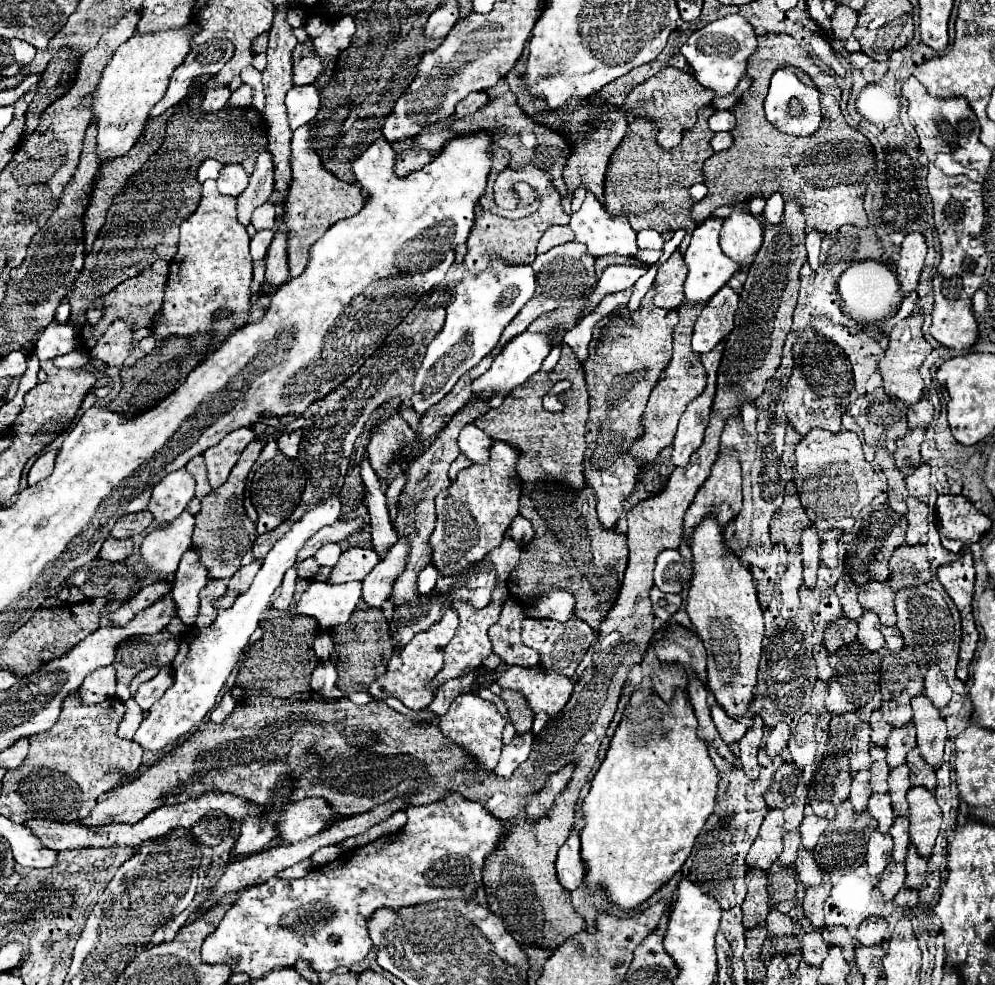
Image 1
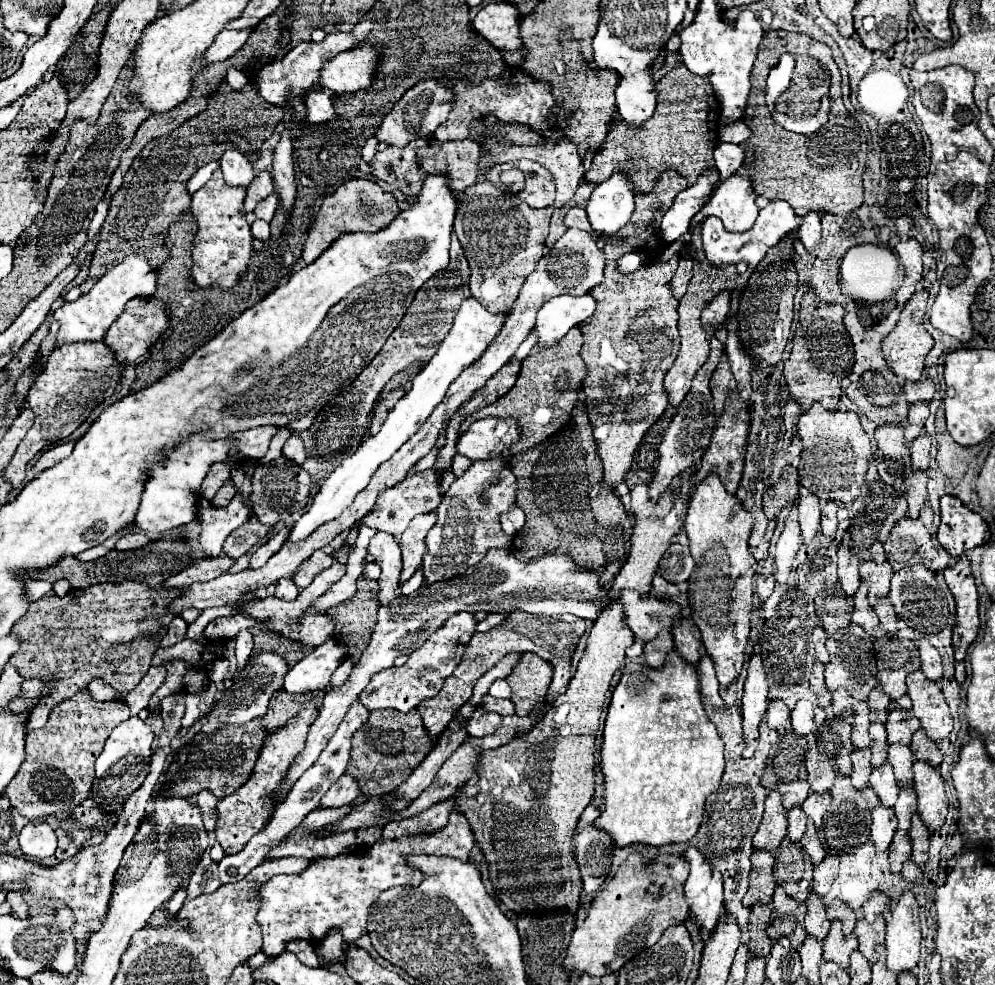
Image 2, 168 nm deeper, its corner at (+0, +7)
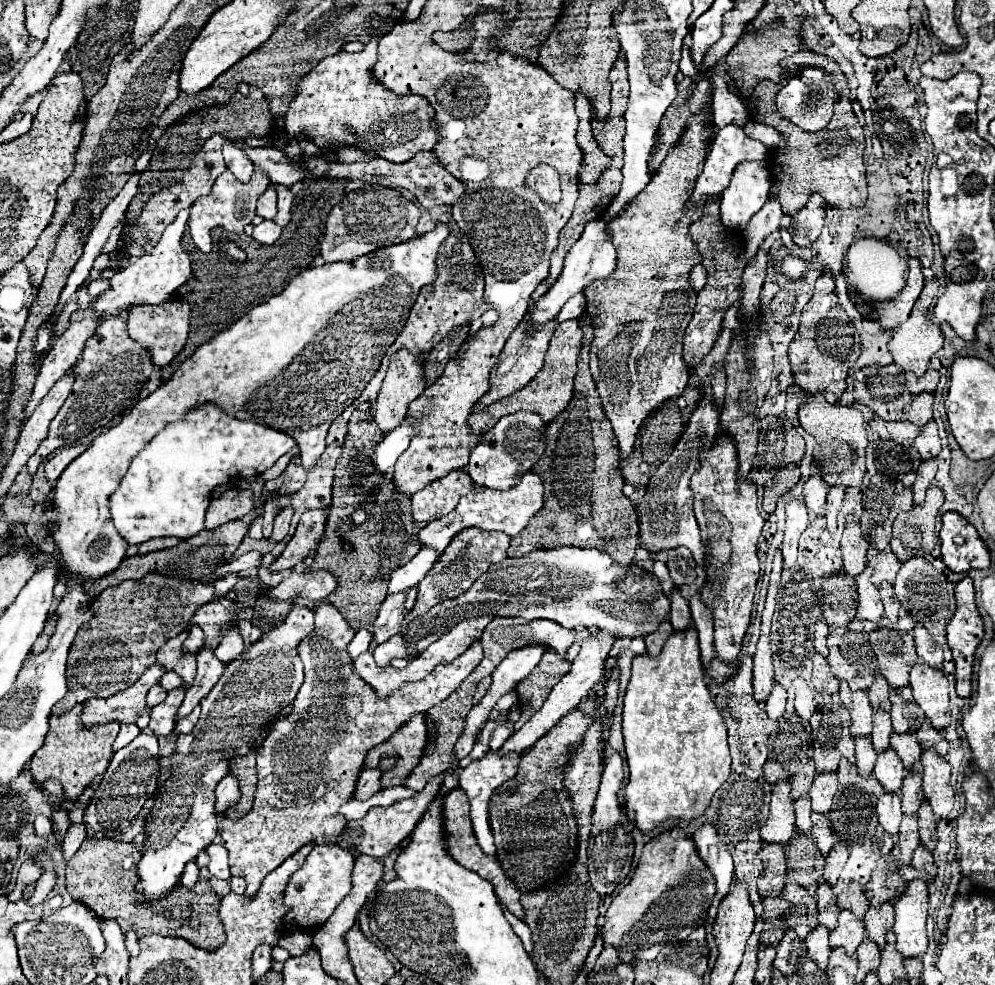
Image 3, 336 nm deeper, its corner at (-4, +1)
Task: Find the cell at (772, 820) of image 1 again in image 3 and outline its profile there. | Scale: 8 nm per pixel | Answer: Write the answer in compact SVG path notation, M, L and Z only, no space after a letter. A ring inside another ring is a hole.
M779 782L771 792L771 814L761 828L761 840L767 844L787 844L793 836L795 808L789 790L791 786L787 782Z

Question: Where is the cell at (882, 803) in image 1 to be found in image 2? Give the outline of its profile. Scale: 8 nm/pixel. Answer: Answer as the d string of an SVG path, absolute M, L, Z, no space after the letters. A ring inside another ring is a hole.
M885 762L879 768L873 768L871 778L869 778L869 786L879 794L879 800L885 806L893 806L895 804L899 786L897 786L897 780L895 780L895 774L893 774L893 768L891 768L889 762Z

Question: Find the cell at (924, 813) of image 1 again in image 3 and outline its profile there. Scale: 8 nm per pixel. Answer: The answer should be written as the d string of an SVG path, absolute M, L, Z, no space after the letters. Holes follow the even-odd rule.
M925 750L923 764L923 794L937 818L945 818L953 810L953 788L949 782L951 766L933 750Z

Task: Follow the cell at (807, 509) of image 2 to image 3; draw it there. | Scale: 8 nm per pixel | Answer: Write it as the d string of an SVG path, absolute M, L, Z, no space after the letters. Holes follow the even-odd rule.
M819 472L811 474L809 480L803 486L803 502L805 502L807 510L813 516L821 516L823 514L825 496L827 496L827 484L823 482L823 478L819 478Z

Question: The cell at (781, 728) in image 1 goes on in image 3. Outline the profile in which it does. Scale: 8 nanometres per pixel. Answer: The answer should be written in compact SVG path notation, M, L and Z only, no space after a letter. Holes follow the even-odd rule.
M775 684L767 702L765 702L765 710L767 710L769 720L781 720L785 716L785 704L787 704L787 692L779 684Z

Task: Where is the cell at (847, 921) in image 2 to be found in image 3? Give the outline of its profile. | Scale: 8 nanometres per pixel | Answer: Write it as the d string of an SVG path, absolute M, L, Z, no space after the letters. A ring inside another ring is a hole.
M853 884L853 886L849 886L845 892L841 892L841 894L837 896L837 908L839 908L839 910L849 910L849 912L853 912L857 918L863 918L863 914L865 914L867 908L869 908L869 900L865 898L863 890L861 890L857 884Z

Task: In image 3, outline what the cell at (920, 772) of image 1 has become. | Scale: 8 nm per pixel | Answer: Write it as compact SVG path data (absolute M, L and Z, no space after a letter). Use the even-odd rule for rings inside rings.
M927 720L923 722L923 726L919 726L919 730L915 732L915 736L917 736L917 742L921 744L923 750L933 748L939 756L945 756L947 754L947 748L949 746L947 746L947 740L945 740L943 732L935 730Z

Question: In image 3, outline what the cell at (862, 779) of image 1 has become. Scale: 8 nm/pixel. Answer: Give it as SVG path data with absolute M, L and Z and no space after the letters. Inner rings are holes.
M857 738L855 750L857 750L857 772L859 776L869 778L873 774L873 766L877 760L877 752L871 746L871 738Z

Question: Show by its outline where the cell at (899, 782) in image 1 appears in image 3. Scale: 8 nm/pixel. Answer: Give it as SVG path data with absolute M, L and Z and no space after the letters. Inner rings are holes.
M891 734L891 748L901 758L905 772L921 772L921 762L919 762L921 746L913 734L905 734L905 736Z

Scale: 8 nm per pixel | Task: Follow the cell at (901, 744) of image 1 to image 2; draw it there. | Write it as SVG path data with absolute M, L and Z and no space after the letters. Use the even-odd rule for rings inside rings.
M901 696L899 700L889 702L885 722L889 744L911 744L911 736L919 726L919 720L911 712L909 696Z

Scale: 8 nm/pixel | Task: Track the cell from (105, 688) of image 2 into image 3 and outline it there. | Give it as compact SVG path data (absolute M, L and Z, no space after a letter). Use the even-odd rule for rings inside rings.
M155 664L149 666L143 676L129 686L123 692L117 692L109 698L93 698L85 702L83 710L83 726L93 726L93 724L103 724L109 720L119 720L119 722L135 722L141 710L145 710L145 696L153 684L159 682L159 676L165 670Z

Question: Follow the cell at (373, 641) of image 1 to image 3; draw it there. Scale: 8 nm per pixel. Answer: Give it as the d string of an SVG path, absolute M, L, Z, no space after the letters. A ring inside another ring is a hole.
M393 486L391 494L377 494L375 498L365 500L363 506L367 508L367 520L361 526L349 526L347 518L327 518L325 538L317 548L311 570L325 568L333 572L337 588L327 596L327 600L337 606L355 632L361 628L373 632L379 606L387 596L387 576L419 552L421 546L415 542L415 534L423 524L411 522L411 514L407 514L411 502L407 496L401 500L393 498Z

